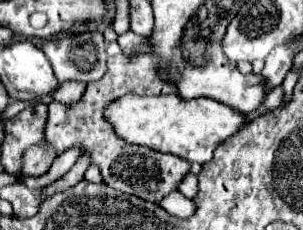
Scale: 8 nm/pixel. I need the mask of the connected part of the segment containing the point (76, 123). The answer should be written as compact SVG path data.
M119 54L115 58L109 58L107 74L101 80L87 84L87 92L79 104L75 104L73 108L67 108L59 102L49 104L49 120L45 128L47 146L29 148L25 152L23 172L27 176L41 176L49 170L55 156L59 156L73 144L81 144L83 150L91 152L93 164L101 168L105 184L109 184L115 190L139 196L153 204L159 204L163 196L179 190L181 178L185 178L185 174L189 174L191 168L187 160L173 154L161 154L157 150L143 148L137 144L129 144L123 138L117 138L117 132L113 132L109 122L105 122L105 106L109 106L109 102L125 94L177 94L177 86L165 80L165 72L159 68L159 58L153 54Z

